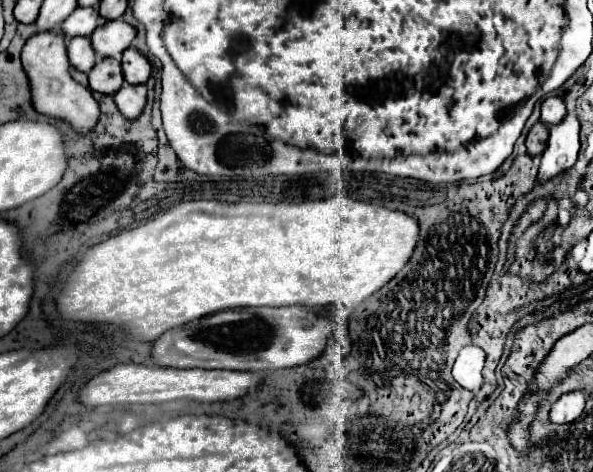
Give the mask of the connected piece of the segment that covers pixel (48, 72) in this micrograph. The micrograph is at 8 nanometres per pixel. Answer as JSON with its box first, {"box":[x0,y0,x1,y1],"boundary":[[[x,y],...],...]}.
{"box":[22,33,100,135],"boundary":[[[36,33],[34,37],[30,37],[22,49],[22,67],[30,81],[32,107],[38,113],[70,123],[78,135],[86,135],[96,127],[100,107],[92,97],[92,93],[70,77],[70,63],[66,55],[64,35]]]}

